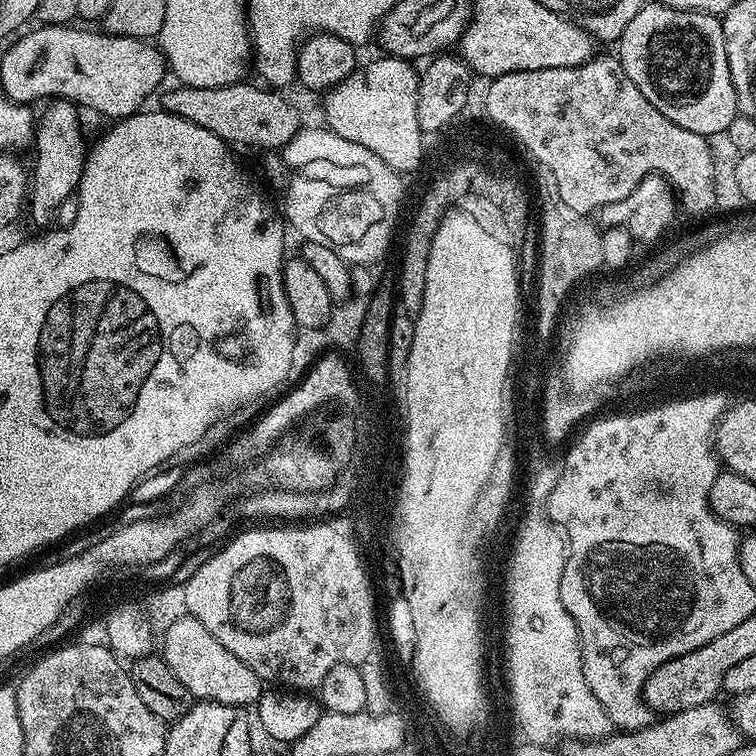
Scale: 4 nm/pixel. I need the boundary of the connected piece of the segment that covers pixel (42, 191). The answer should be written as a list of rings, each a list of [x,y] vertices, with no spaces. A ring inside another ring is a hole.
[[[52,98],[43,105],[44,113],[39,113],[38,119],[34,124],[34,145],[36,144],[36,165],[31,165],[30,168],[30,212],[32,208],[32,220],[36,224],[48,224],[56,216],[56,211],[67,202],[68,199],[73,199],[74,193],[79,189],[80,179],[84,173],[84,161],[86,159],[86,144],[84,148],[84,132],[80,129],[80,115],[82,115],[81,109],[77,105],[73,104],[70,100],[63,100],[61,98]]]

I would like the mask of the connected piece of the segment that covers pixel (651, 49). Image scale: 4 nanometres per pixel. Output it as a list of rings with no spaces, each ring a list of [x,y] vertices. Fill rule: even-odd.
[[[648,2],[630,18],[630,26],[626,26],[620,36],[618,47],[618,59],[628,80],[634,82],[634,86],[646,94],[646,102],[666,114],[670,122],[705,138],[727,133],[738,109],[719,15]]]

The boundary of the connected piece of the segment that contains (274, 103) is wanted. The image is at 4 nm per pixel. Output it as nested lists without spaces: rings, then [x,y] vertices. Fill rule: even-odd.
[[[248,82],[217,88],[175,86],[161,98],[159,107],[178,118],[186,118],[186,122],[202,126],[202,130],[210,130],[210,134],[218,134],[218,138],[225,140],[229,146],[245,144],[248,148],[283,149],[302,127],[295,106],[290,101],[283,100],[279,91],[269,90],[264,86],[255,88],[252,84],[244,83]]]

